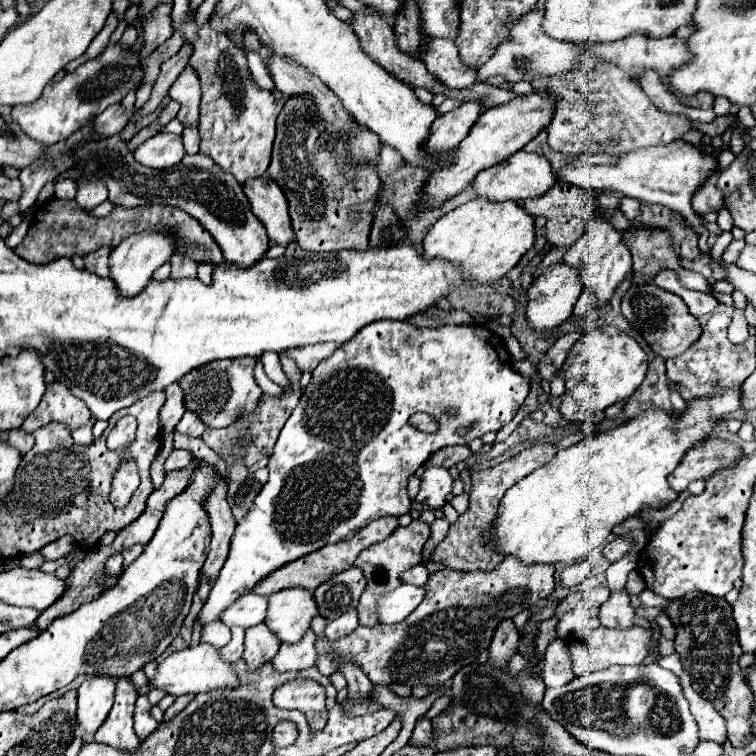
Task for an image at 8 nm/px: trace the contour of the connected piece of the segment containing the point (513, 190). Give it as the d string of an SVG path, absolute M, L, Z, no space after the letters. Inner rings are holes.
M518 150L508 160L482 170L472 182L478 196L486 196L492 202L506 202L506 200L518 202L518 200L526 200L526 198L538 198L538 196L544 196L554 184L556 184L556 176L554 176L552 166L546 160L546 156L532 154L526 150Z

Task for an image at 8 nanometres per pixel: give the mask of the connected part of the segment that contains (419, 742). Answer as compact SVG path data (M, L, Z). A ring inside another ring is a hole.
M418 718L418 728L414 728L414 734L410 738L410 744L418 746L418 748L428 748L432 738L434 738L434 728L432 728L430 720Z

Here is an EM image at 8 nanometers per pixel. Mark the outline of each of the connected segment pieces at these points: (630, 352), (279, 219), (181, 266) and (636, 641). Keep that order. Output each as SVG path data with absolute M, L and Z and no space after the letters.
M614 326L586 332L570 350L566 362L566 392L560 412L570 422L602 422L602 412L618 402L626 402L642 384L648 372L648 356L634 338Z
M260 176L244 184L244 194L248 196L256 218L264 224L268 240L272 244L288 246L294 240L294 230L288 214L288 200L282 188L268 176Z
M174 254L170 258L172 264L172 272L170 278L188 278L188 276L196 276L196 262L184 254Z
M606 626L596 628L588 640L580 640L570 646L574 676L590 676L594 672L608 670L614 664L642 664L642 660L648 654L648 642L652 634L654 632L650 628L642 628L642 626L630 626L624 630L606 628Z

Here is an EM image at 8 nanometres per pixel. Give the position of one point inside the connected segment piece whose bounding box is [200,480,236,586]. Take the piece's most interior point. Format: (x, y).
(223, 524)

